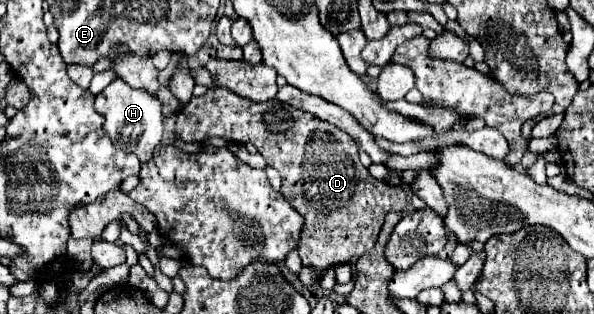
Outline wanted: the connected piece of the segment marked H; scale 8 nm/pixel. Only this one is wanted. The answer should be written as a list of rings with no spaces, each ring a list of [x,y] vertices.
[[[115,79],[99,95],[95,95],[95,107],[105,117],[105,131],[113,139],[113,145],[129,147],[131,153],[135,153],[141,161],[147,161],[163,135],[161,99],[157,95],[149,95],[147,91],[137,91],[129,87],[123,79]]]

